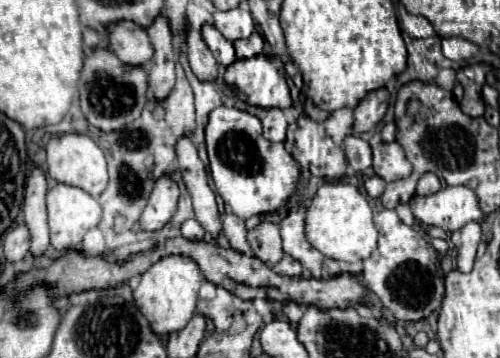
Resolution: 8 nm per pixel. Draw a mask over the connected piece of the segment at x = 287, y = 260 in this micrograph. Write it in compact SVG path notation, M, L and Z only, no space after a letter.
M284 253L284 257L272 265L272 269L278 273L278 275L300 275L302 273L302 265L292 259L288 253Z

